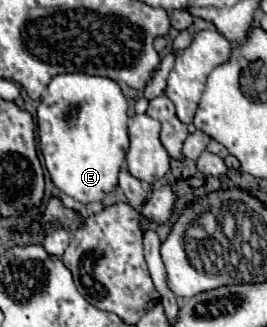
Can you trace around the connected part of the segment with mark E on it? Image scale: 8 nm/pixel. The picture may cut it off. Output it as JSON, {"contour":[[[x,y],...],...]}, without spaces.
{"contour":[[[83,72],[57,74],[47,88],[49,94],[37,106],[37,128],[39,150],[51,180],[79,202],[101,202],[117,186],[117,174],[129,148],[127,98],[111,78]]]}

